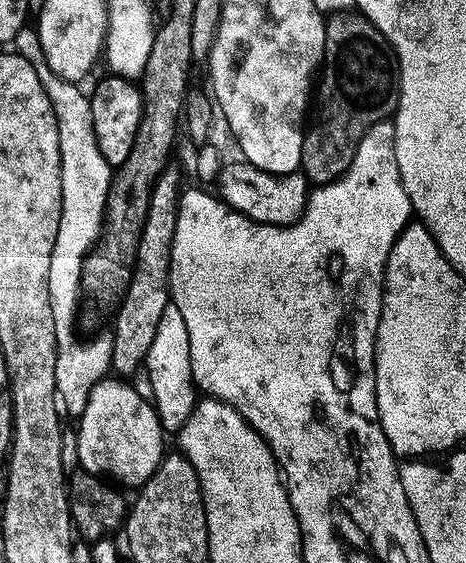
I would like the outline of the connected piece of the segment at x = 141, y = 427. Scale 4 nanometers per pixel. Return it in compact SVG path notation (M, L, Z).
M104 377L94 385L92 395L89 396L88 405L85 407L76 425L78 434L82 439L77 439L77 447L82 447L82 456L78 463L86 461L92 469L102 469L102 477L115 475L124 484L139 488L146 483L146 461L156 461L160 464L166 453L164 447L165 432L158 421L151 402L141 399L129 382L111 377Z

